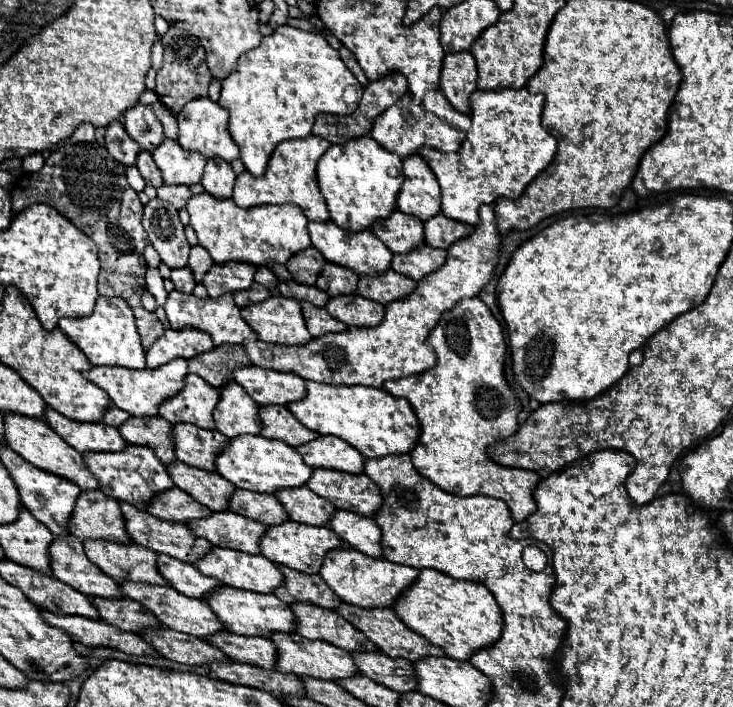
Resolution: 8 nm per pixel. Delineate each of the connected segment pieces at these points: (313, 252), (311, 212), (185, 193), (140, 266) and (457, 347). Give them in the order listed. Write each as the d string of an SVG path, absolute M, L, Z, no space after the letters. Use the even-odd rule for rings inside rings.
M315 247L301 251L287 263L287 271L293 275L295 281L303 285L313 285L315 279L319 277L319 271L323 271L323 267L325 267L325 259Z
M309 135L303 139L291 139L291 141L283 141L277 145L277 149L273 151L271 159L269 159L269 167L267 173L263 177L253 177L247 171L241 173L235 181L235 191L233 191L233 201L243 207L257 207L257 205L283 205L283 203L293 203L297 207L303 209L305 217L309 221L329 221L329 211L325 205L325 199L319 191L317 185L317 161L321 159L321 155L331 147L331 143L327 139Z
M161 185L157 189L157 197L171 203L175 209L183 209L191 197L191 191L185 185Z
M63 141L57 151L53 151L39 173L31 173L27 179L19 181L11 189L13 213L23 211L29 205L45 203L67 217L75 227L89 235L99 251L101 273L99 273L99 295L101 297L121 297L133 309L135 323L141 335L141 345L149 349L161 335L163 325L159 319L141 307L141 295L145 293L145 271L147 263L143 259L143 249L149 245L147 233L141 227L143 205L137 193L129 187L125 179L125 169L121 163L115 163L105 147L91 145L73 145Z
M479 297L463 299L461 303L457 303L451 311L447 311L441 317L439 325L431 331L427 341L437 353L437 365L431 371L385 383L385 389L393 397L403 397L411 403L421 423L421 437L417 441L417 447L411 451L411 461L415 469L447 493L461 495L461 497L477 495L477 493L497 497L507 503L509 513L513 515L515 523L527 519L535 511L533 489L539 483L539 475L527 469L501 467L487 455L487 447L491 443L511 437L519 429L517 417L523 409L521 401L517 399L517 395L513 395L505 379L507 345L505 345L505 337L503 337L503 329L499 321L493 317L493 313L487 309L487 305Z

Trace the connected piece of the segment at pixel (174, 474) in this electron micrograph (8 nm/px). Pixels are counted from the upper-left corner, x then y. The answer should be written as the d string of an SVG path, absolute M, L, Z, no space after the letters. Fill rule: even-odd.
M175 461L175 465L167 467L173 483L187 491L195 501L209 507L211 511L227 511L227 499L231 499L231 483L227 479L219 477L217 473L193 469L189 465L183 465L181 461Z

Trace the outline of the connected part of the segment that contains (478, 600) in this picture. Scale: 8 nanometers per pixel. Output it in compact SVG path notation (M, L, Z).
M423 569L393 609L411 631L423 635L457 661L469 661L479 649L497 643L503 631L501 609L487 587L475 581L457 581L435 569Z

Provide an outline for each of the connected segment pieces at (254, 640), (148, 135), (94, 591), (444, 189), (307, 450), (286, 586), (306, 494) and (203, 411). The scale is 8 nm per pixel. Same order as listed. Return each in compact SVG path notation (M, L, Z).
M219 633L207 637L211 645L225 651L227 657L235 659L237 663L251 663L255 667L275 669L277 663L277 647L271 639L263 637L243 637L235 633Z
M137 103L123 115L123 127L129 137L139 145L141 151L153 151L159 143L163 143L163 127L155 117L151 107Z
M67 535L65 539L55 539L51 543L51 569L59 581L87 597L123 597L119 585L87 559L83 543L75 539L75 535Z
M497 89L497 91L475 91L470 100L473 105L473 113L469 113L471 125L467 131L467 139L461 145L461 151L457 155L447 155L431 147L421 147L419 155L427 161L427 165L431 167L441 185L443 215L453 221L477 225L481 205L491 205L499 197L509 197L509 199L521 197L527 185L551 165L557 153L557 139L551 133L547 133L541 125L541 109L545 101L543 95L531 95L527 89Z
M319 435L315 441L299 445L297 451L313 469L335 469L351 475L363 473L365 457L339 437Z
M279 567L279 569L285 575L285 583L275 589L275 597L285 601L287 605L311 603L331 611L339 607L341 599L335 593L331 597L329 585L319 575L303 575L299 571L291 571L289 567Z
M309 487L277 491L277 499L283 503L293 521L305 525L329 525L333 513L337 511L331 501L319 497Z
M199 375L185 377L185 389L159 405L159 415L171 425L191 423L203 429L215 429L213 409L219 401L219 391L209 383L203 383Z

